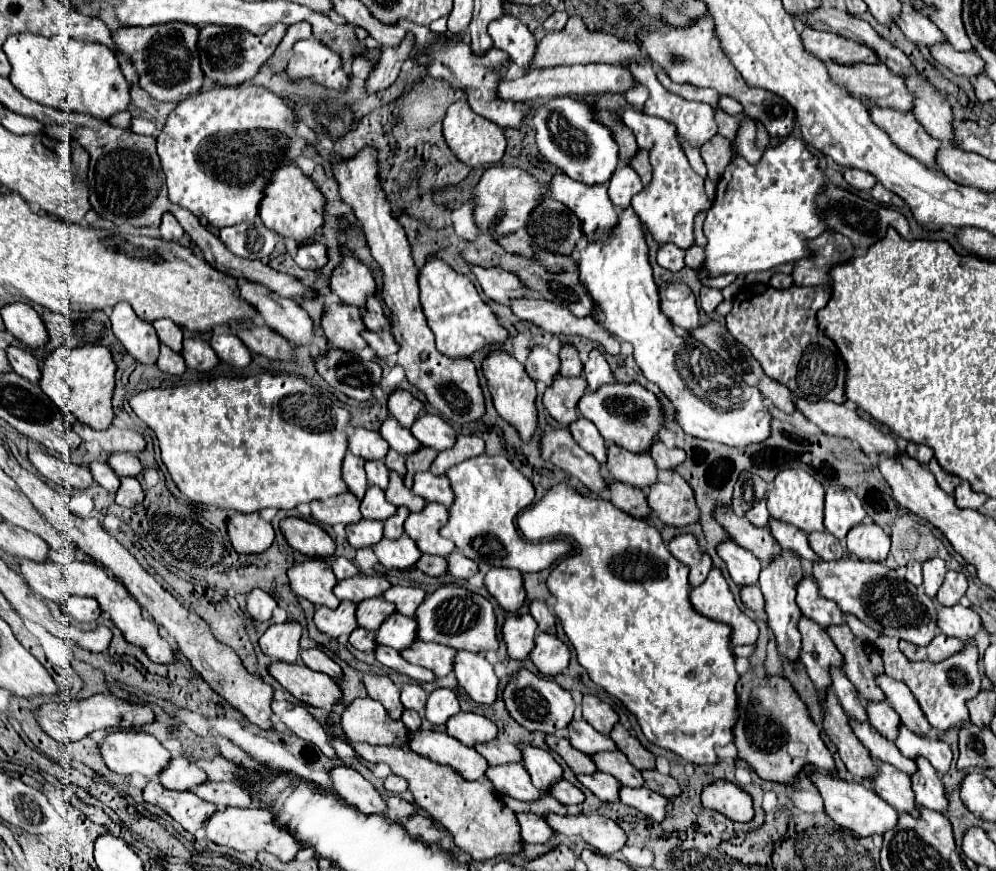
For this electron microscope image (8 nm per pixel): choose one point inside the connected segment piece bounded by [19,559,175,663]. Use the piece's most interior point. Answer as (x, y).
(49, 581)

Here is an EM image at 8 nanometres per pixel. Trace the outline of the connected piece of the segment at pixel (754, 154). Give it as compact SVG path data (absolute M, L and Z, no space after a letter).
M745 119L741 123L741 129L737 133L737 153L743 155L751 165L755 165L763 155L763 149L755 147L755 123L751 119Z

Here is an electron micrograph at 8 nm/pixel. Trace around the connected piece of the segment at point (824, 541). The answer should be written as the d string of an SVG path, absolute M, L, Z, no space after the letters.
M827 531L823 533L811 533L809 535L809 543L811 543L811 549L819 555L819 559L841 559L845 555L841 543Z

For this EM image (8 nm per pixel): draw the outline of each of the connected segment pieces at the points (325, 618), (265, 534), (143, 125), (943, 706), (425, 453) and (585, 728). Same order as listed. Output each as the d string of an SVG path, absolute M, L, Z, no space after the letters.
M341 601L337 609L327 609L327 607L319 607L315 611L315 625L321 633L339 639L341 635L351 635L351 631L355 631L357 619L355 619L355 603L351 601Z
M233 513L227 521L227 531L237 553L263 553L275 541L273 527L259 513Z
M133 119L131 121L131 131L135 131L135 133L139 133L139 135L155 135L155 131L157 131L157 127L149 121L149 119Z
M881 635L875 643L875 647L879 649L879 655L883 657L885 663L885 673L897 681L903 681L911 693L915 695L917 703L921 705L929 725L937 731L947 731L951 727L955 727L957 723L965 723L969 719L969 709L967 703L969 699L975 699L975 695L979 695L979 655L977 649L971 645L971 639L965 641L965 649L957 655L953 655L951 659L945 659L941 663L931 663L931 661L909 661L897 647L897 639Z
M421 447L417 453L413 455L407 455L405 461L407 461L407 475L405 475L405 487L411 489L413 487L413 477L421 471L429 471L431 463L435 461L437 457L437 451L435 449L427 449L427 447Z
M571 721L569 727L569 741L573 747L577 747L579 751L587 753L587 755L595 755L599 751L617 751L615 741L611 741L607 735L595 731L589 723L581 721Z

